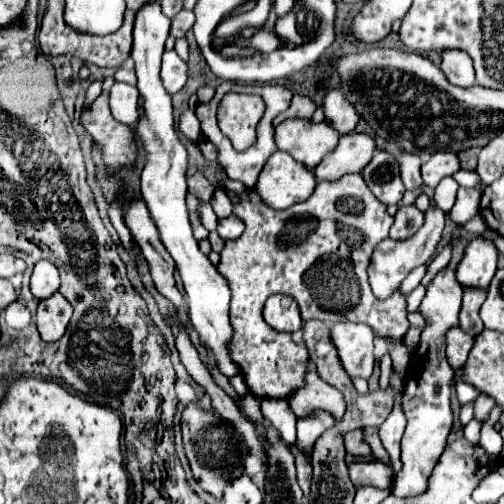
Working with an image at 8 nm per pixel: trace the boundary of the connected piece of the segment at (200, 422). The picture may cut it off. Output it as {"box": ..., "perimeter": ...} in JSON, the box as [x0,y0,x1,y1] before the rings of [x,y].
{"box":[181,403,249,499],"perimeter":[[[187,403],[181,417],[181,435],[183,435],[183,449],[189,459],[189,467],[193,471],[195,481],[215,499],[223,497],[225,487],[243,475],[243,461],[249,453],[243,435],[223,417],[215,415],[213,411],[203,411],[197,403]]]}

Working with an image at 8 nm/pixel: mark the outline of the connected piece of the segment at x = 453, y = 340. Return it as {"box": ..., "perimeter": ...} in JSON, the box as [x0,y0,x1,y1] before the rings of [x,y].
{"box":[447,327,473,369],"perimeter":[[[459,327],[449,329],[447,333],[447,359],[453,369],[461,369],[469,357],[473,345],[473,337],[463,333]]]}

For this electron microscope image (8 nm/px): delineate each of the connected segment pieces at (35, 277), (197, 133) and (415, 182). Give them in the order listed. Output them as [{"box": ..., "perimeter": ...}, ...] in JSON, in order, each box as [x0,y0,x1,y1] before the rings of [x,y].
[{"box":[31,261,59,299],"perimeter":[[[37,261],[31,275],[31,291],[35,297],[45,299],[59,289],[59,271],[51,261]]]},{"box":[179,109,203,141],"perimeter":[[[187,109],[183,115],[181,115],[181,121],[179,121],[179,131],[191,139],[191,141],[201,141],[203,135],[201,135],[201,129],[199,129],[199,119],[195,117],[195,113],[191,109]]]},{"box":[397,153,423,191],"perimeter":[[[401,153],[401,155],[397,155],[397,161],[401,165],[401,177],[403,177],[405,189],[415,191],[415,189],[423,187],[421,159],[417,155],[411,155],[411,153]]]}]

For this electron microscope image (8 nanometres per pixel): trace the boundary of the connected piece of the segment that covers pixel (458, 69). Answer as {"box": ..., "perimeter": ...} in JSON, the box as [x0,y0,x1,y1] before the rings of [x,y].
{"box":[441,49,477,87],"perimeter":[[[447,49],[441,53],[441,57],[443,57],[441,71],[445,73],[447,81],[451,81],[457,87],[477,85],[473,63],[471,63],[471,57],[467,57],[467,53],[459,49]]]}

